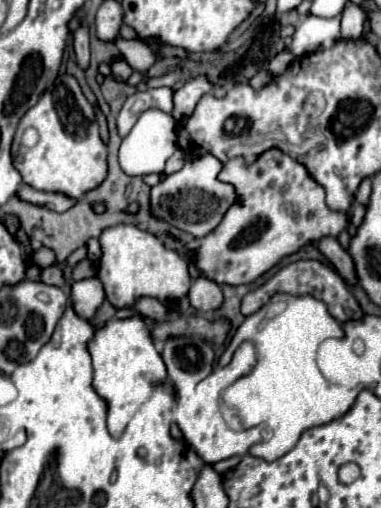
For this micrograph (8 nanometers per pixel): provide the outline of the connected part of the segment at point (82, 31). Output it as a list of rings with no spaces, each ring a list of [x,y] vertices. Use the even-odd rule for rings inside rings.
[[[81,25],[75,35],[73,35],[73,45],[75,45],[75,55],[77,55],[77,63],[79,67],[85,71],[89,67],[89,57],[91,57],[91,51],[89,51],[89,31],[85,25]]]

